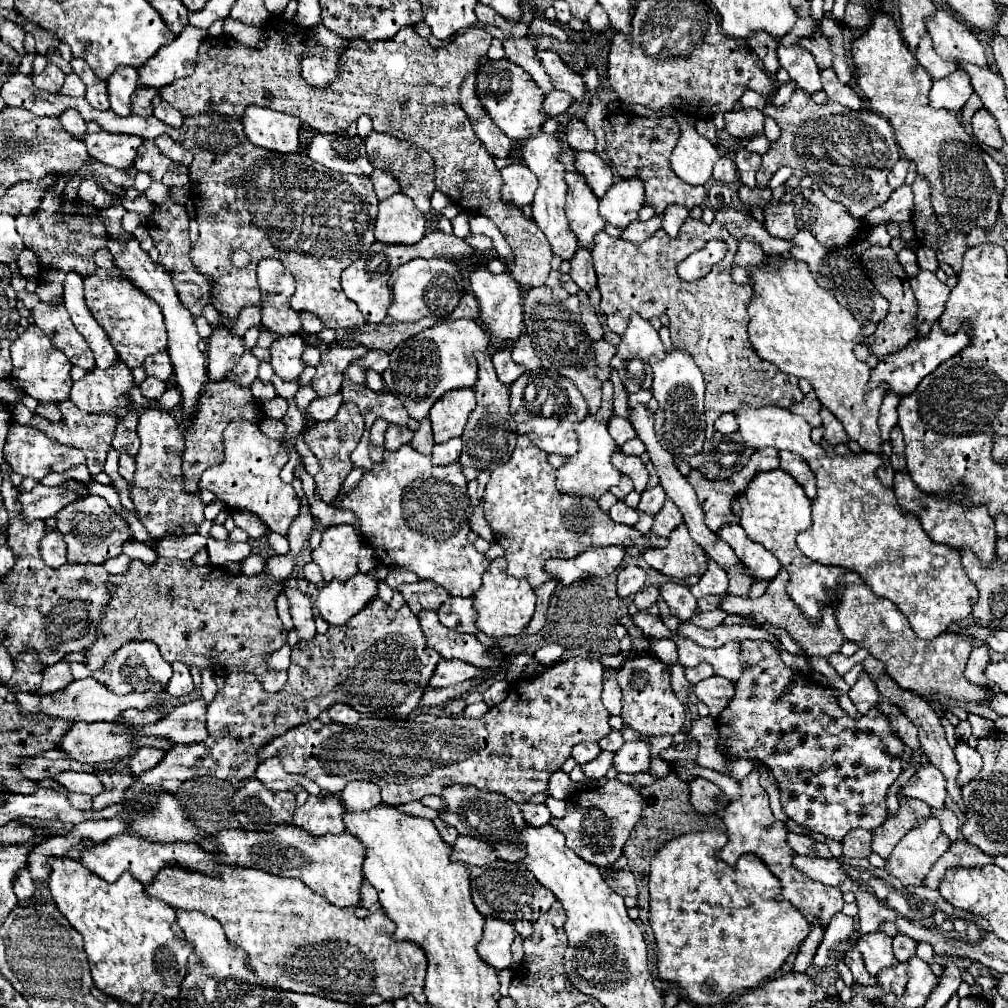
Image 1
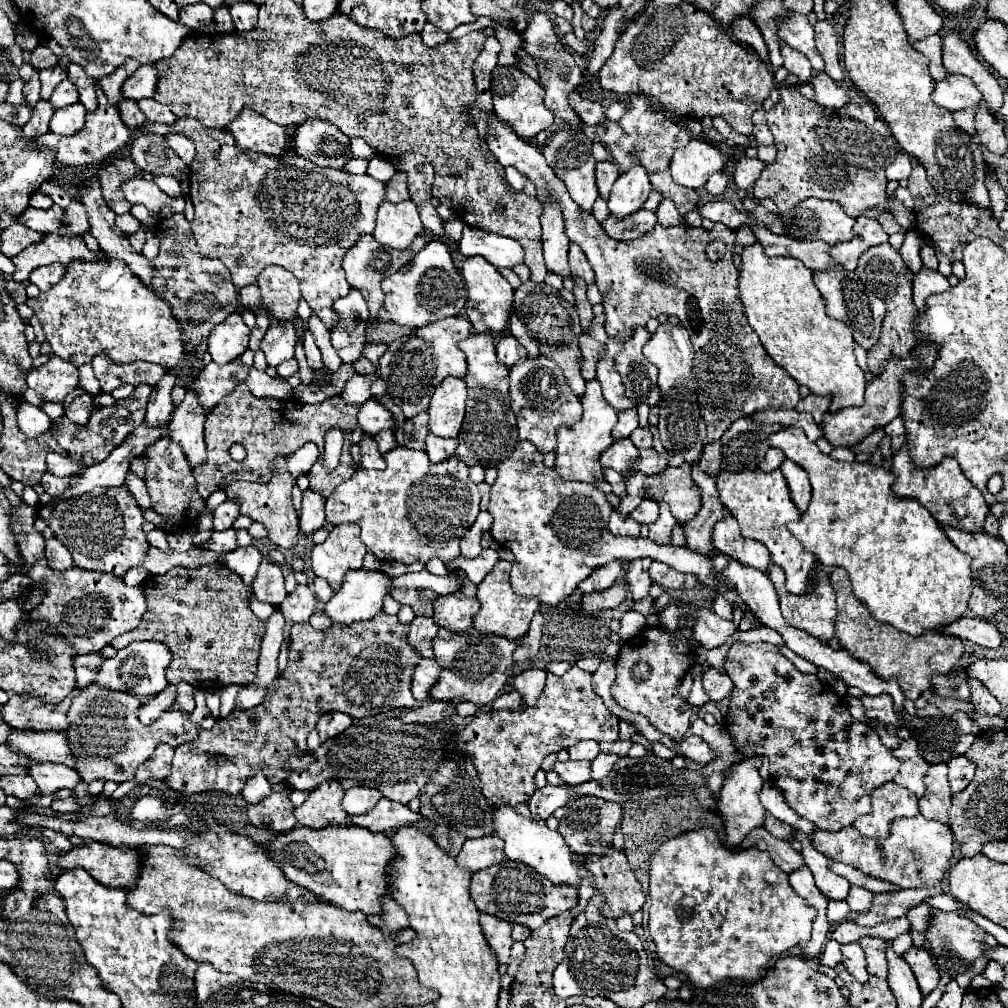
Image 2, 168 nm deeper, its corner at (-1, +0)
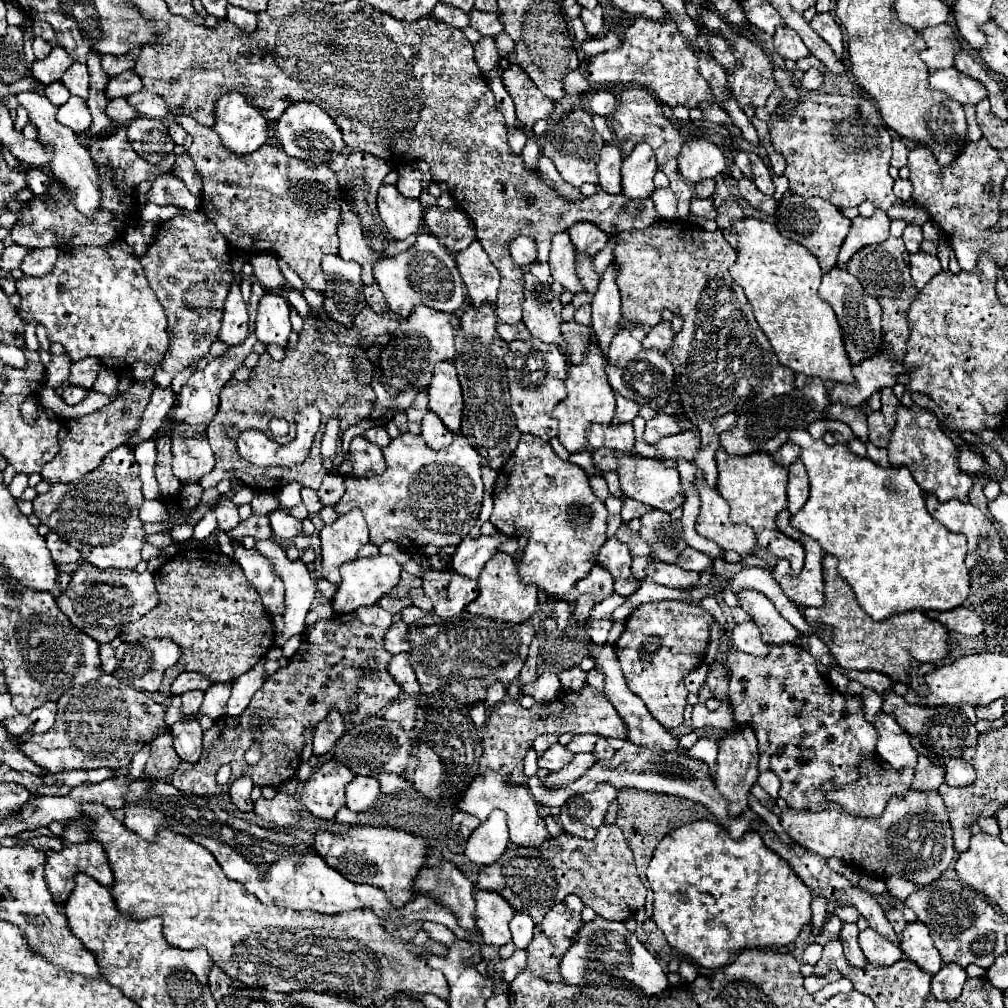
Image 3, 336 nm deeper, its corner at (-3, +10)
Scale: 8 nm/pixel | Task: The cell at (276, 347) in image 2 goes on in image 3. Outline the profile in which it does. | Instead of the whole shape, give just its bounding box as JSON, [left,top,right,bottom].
[256,292,290,346]

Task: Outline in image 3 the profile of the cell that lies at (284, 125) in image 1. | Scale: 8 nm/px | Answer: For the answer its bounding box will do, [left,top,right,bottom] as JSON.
[212,92,268,154]

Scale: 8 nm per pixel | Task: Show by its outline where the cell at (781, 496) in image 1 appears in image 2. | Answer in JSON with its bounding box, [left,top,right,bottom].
[718,470,818,594]

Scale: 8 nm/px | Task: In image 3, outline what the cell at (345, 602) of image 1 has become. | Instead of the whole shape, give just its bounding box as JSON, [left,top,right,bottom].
[332,554,402,614]

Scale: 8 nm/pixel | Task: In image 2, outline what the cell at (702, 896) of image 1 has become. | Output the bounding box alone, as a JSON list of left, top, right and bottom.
[648,828,816,990]

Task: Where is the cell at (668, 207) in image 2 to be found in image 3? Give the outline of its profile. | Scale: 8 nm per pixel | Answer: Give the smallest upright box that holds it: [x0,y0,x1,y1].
[650,186,676,220]

